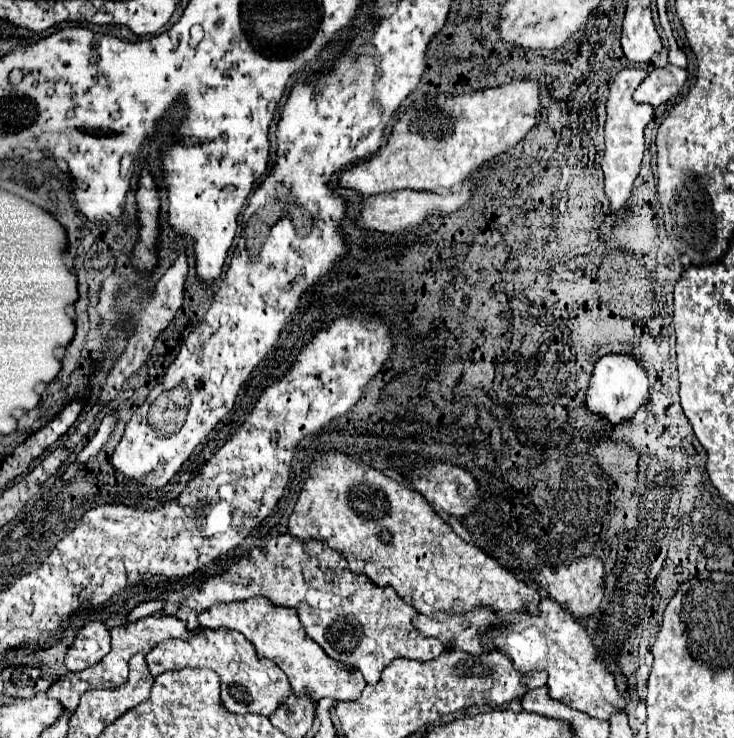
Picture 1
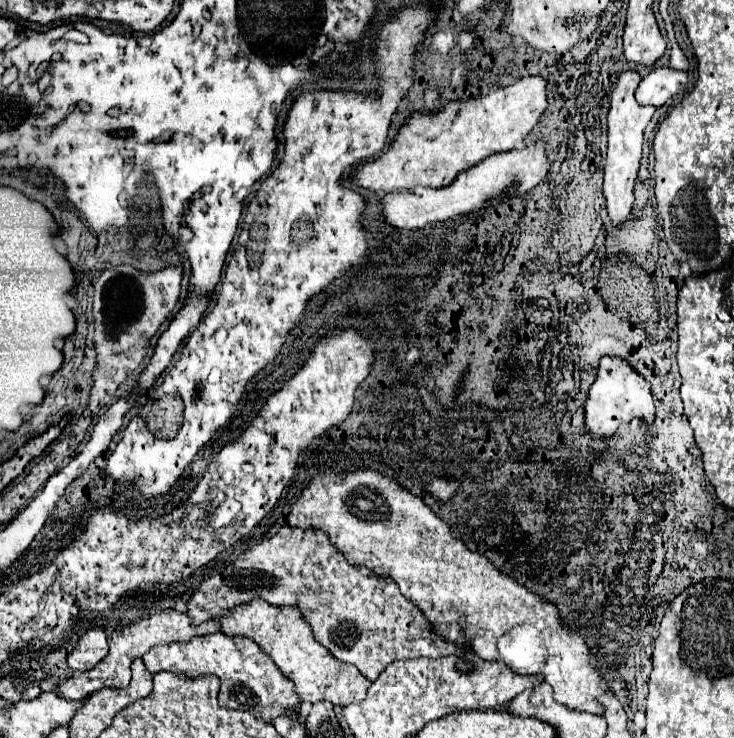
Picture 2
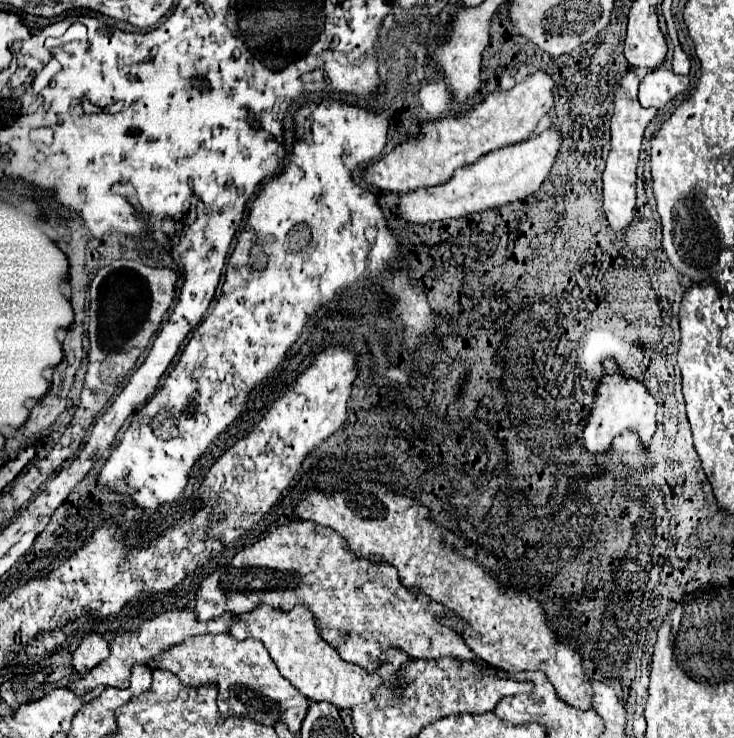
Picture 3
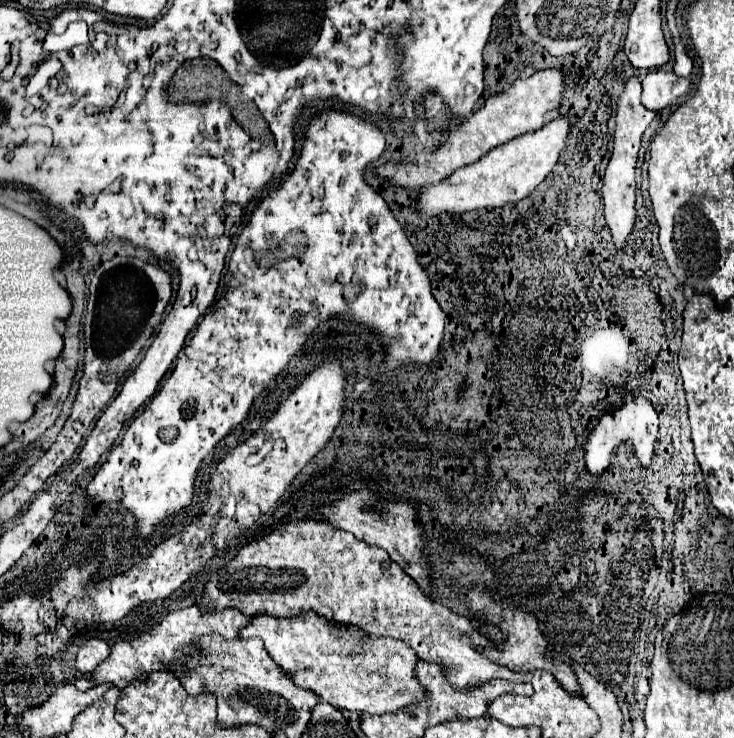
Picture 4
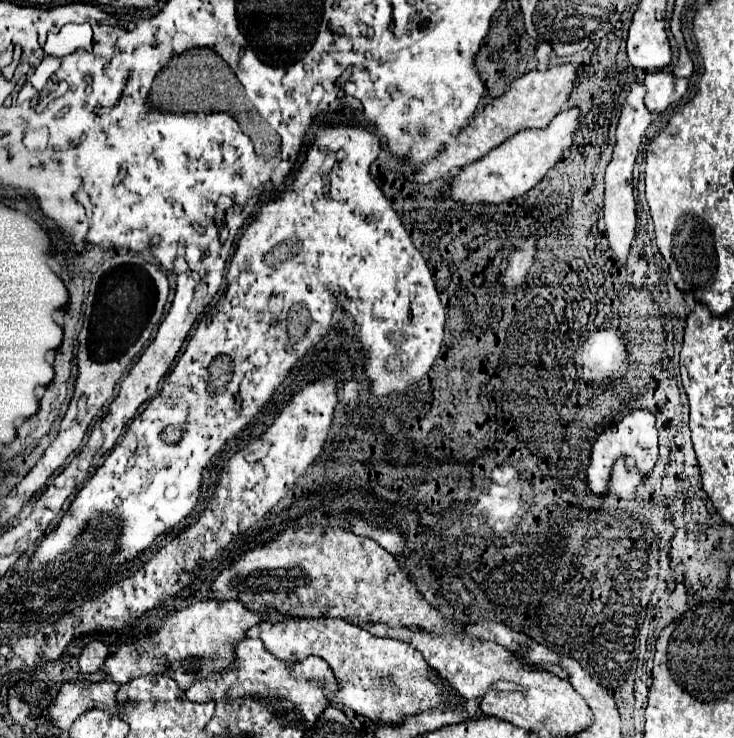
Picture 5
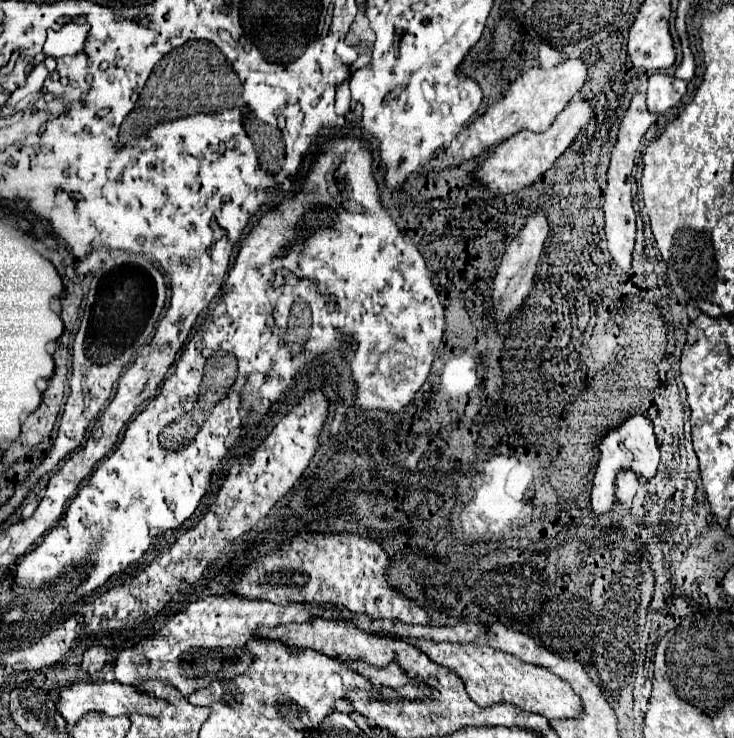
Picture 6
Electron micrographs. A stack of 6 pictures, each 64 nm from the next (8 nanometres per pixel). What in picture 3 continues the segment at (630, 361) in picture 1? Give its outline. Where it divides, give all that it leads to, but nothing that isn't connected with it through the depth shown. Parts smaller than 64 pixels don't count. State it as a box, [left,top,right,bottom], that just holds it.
[584,360,656,458]

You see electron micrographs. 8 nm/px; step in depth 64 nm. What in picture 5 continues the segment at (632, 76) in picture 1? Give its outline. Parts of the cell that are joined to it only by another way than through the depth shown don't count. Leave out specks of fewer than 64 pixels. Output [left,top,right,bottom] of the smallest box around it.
[602,84,656,264]

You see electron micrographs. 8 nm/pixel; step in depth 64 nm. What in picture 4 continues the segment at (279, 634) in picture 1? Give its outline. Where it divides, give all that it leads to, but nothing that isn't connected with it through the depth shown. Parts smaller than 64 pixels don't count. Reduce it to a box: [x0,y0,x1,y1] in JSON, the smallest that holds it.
[240,612,428,714]

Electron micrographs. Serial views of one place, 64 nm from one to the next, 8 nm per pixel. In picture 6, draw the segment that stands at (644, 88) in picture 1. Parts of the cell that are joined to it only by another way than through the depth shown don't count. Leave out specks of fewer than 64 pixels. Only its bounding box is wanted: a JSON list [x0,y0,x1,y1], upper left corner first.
[648,72,686,114]

